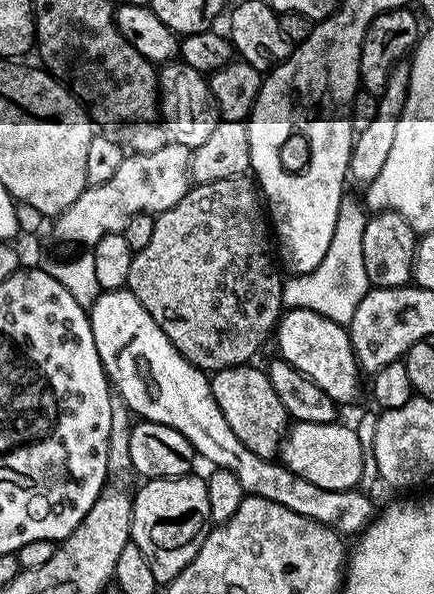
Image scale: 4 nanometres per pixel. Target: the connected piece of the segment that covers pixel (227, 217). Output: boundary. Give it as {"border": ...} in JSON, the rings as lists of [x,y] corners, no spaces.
{"border":[[[252,176],[219,179],[215,183],[207,183],[206,185],[194,184],[187,191],[187,195],[183,195],[183,199],[179,199],[179,203],[175,203],[175,207],[154,216],[155,232],[151,235],[147,247],[136,250],[133,254],[131,271],[125,280],[129,292],[135,295],[135,299],[139,299],[139,303],[143,303],[147,315],[151,315],[151,319],[155,319],[155,323],[159,323],[163,335],[167,335],[167,339],[171,339],[171,343],[176,349],[197,369],[216,371],[236,365],[250,364],[254,360],[253,356],[264,347],[265,340],[268,337],[270,340],[271,334],[277,328],[277,322],[281,320],[283,277],[277,274],[277,269],[273,266],[273,249],[269,246],[271,225],[267,220],[267,209],[265,213],[264,208],[266,209],[266,206],[263,204],[262,194]]]}

